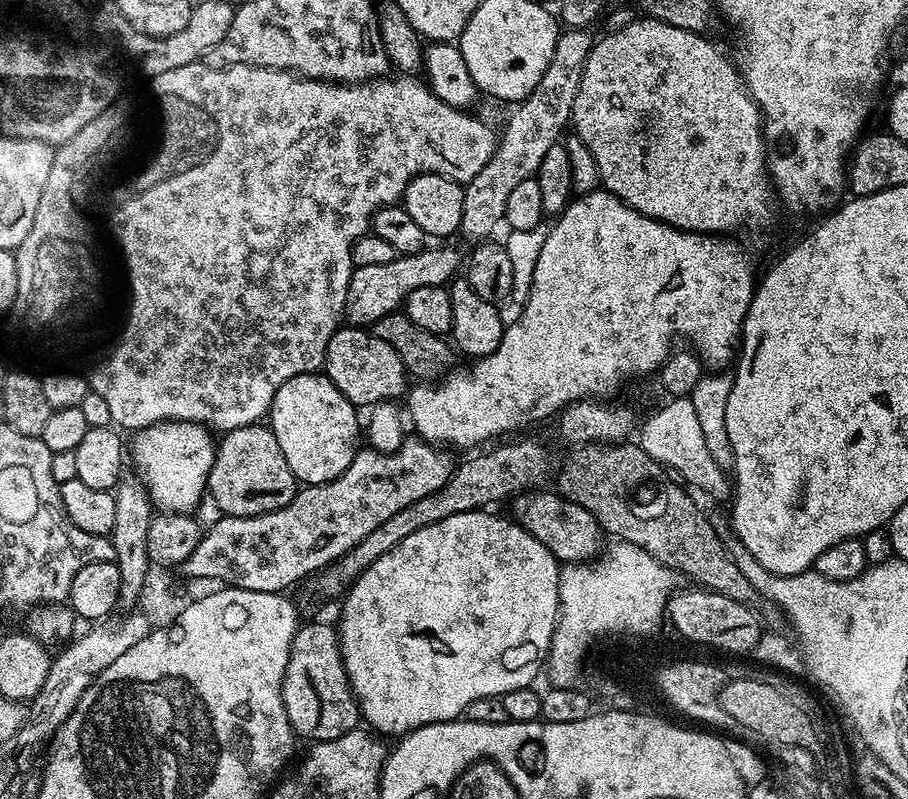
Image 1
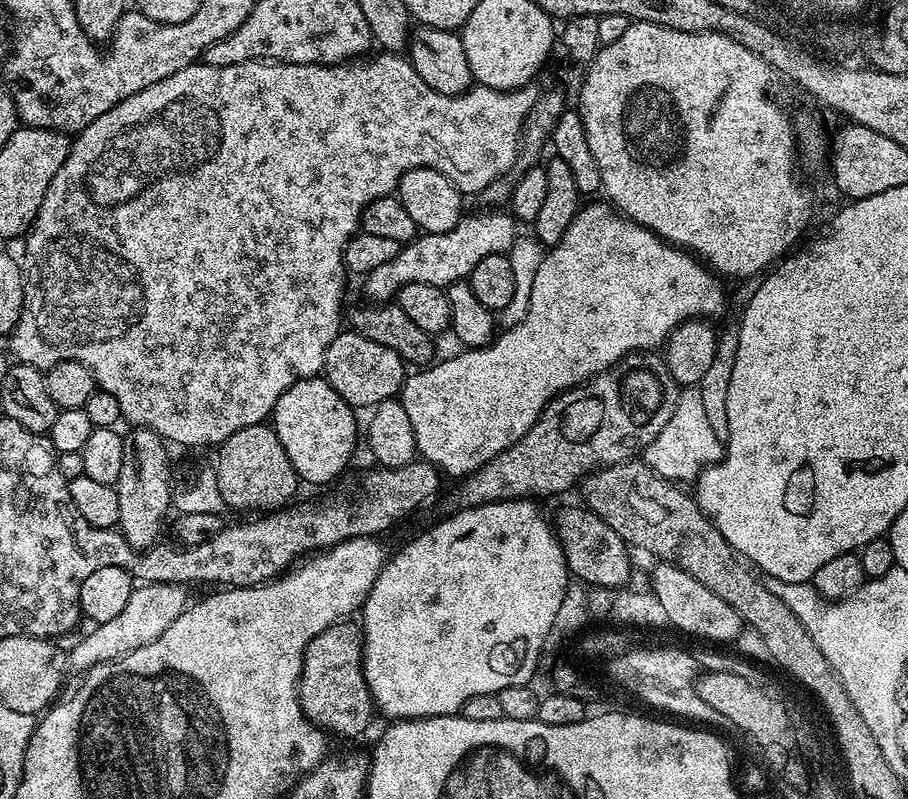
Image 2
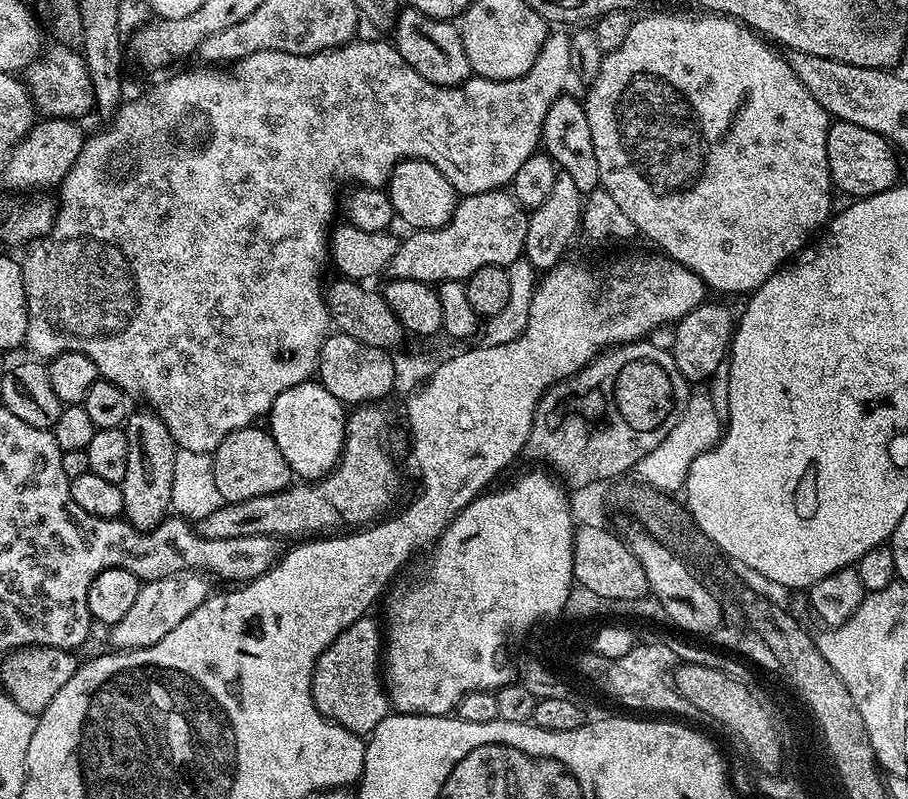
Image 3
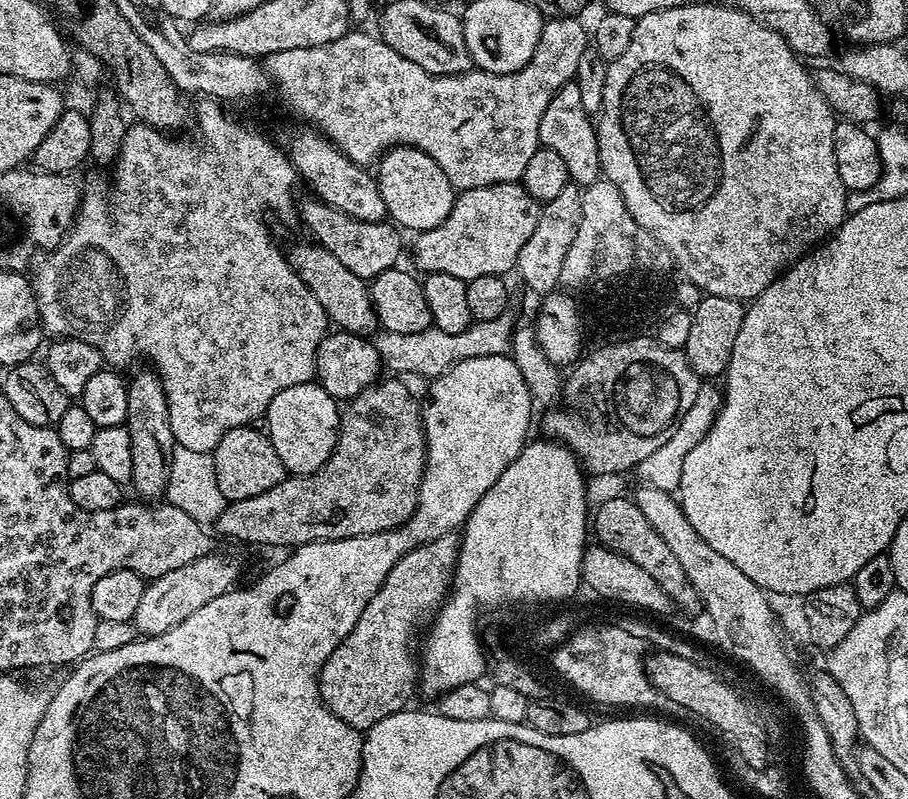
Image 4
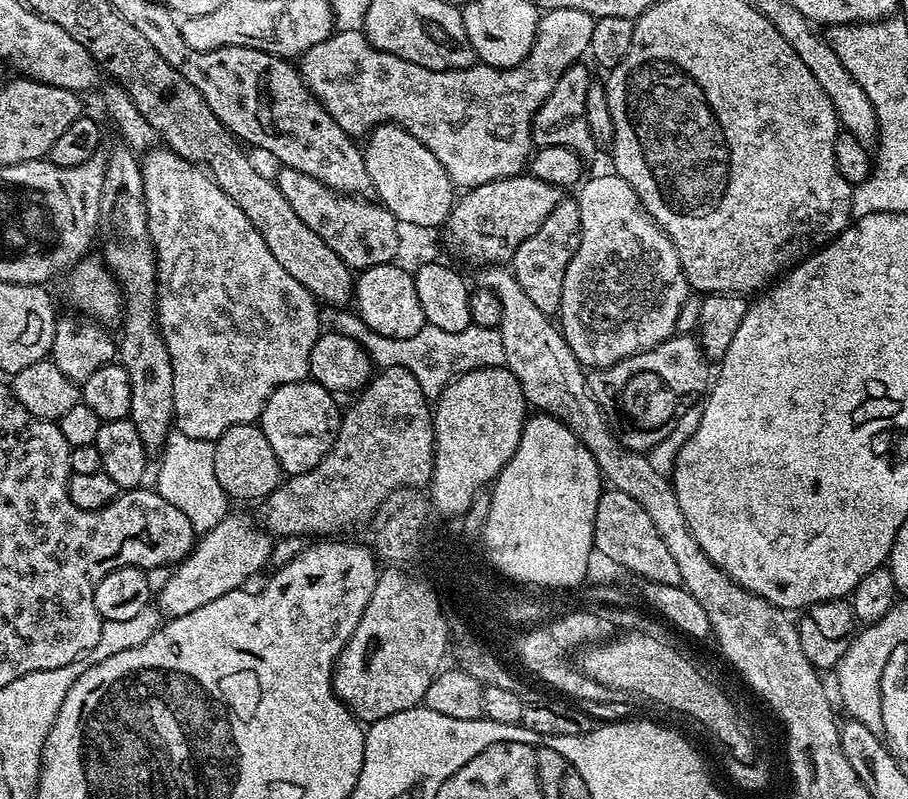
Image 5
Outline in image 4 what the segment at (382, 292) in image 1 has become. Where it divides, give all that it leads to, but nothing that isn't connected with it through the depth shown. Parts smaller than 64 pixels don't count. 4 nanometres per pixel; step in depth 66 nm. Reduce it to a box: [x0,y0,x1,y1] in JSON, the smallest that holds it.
[416,184,541,281]

